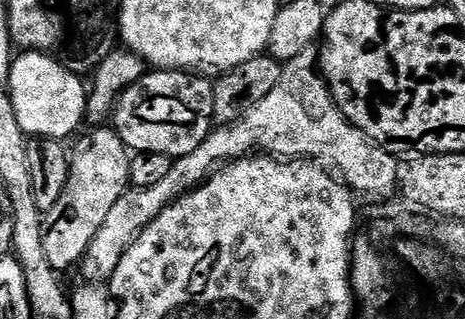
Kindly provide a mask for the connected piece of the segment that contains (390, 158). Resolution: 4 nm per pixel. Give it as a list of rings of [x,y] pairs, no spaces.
[[[310,46],[301,52],[301,56],[293,56],[293,60],[286,62],[281,80],[277,80],[277,88],[273,88],[273,92],[269,92],[261,104],[253,104],[245,117],[231,126],[212,129],[193,153],[174,159],[169,173],[158,184],[153,184],[153,188],[127,189],[121,200],[109,208],[105,224],[101,224],[97,236],[93,236],[86,261],[95,262],[103,276],[110,276],[135,237],[154,218],[161,216],[163,209],[207,181],[220,164],[246,158],[255,151],[266,152],[283,160],[314,160],[334,171],[352,191],[360,195],[390,191],[399,176],[400,163],[396,155],[366,138],[337,108],[319,68],[319,51],[315,46]]]

